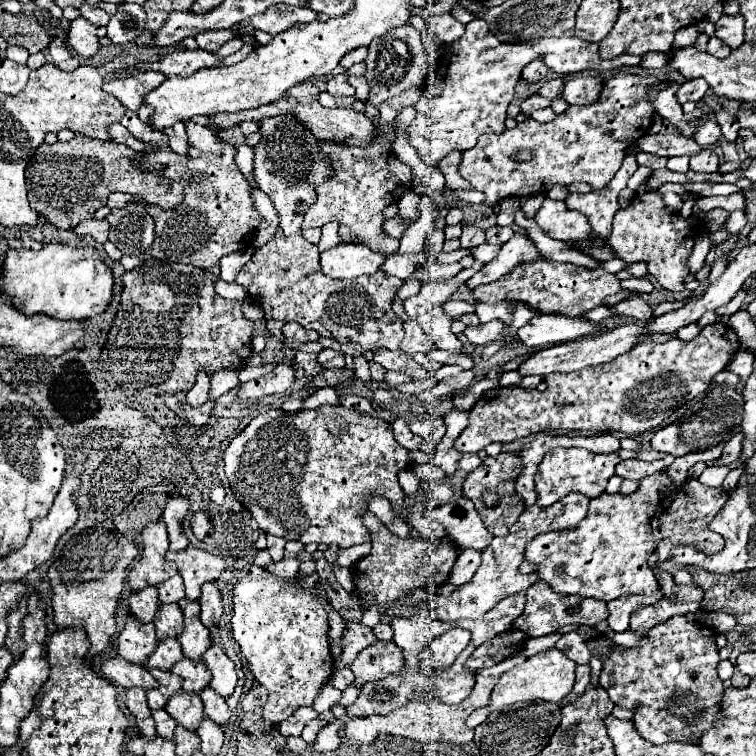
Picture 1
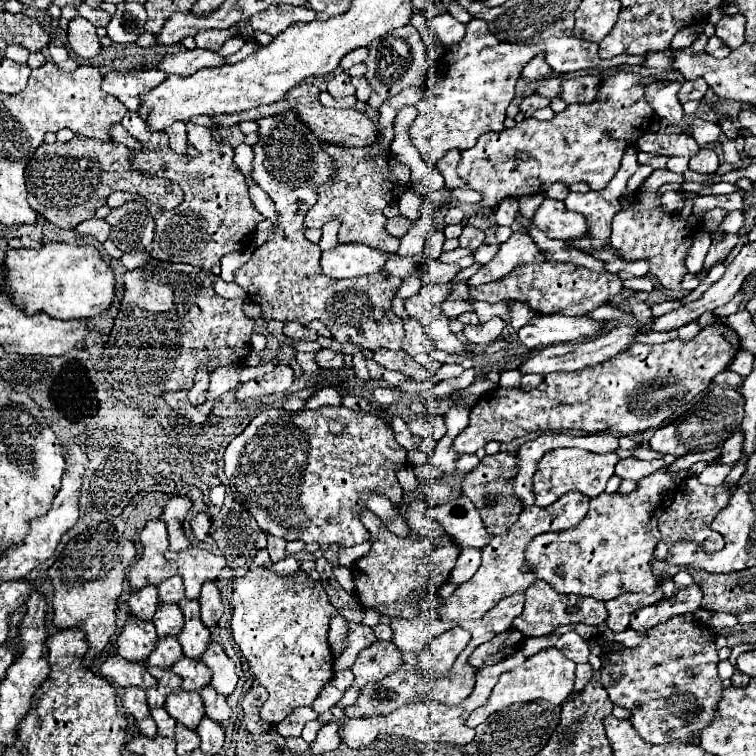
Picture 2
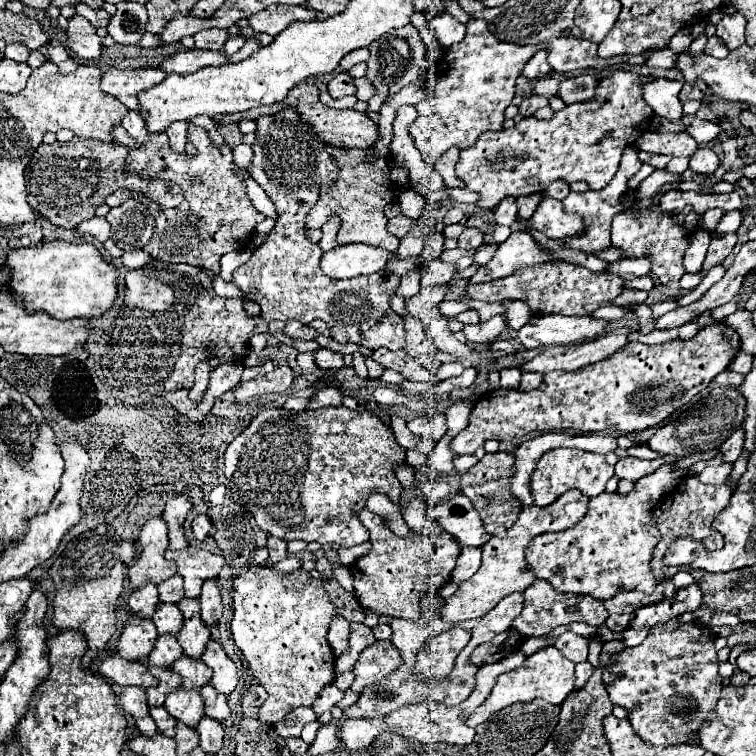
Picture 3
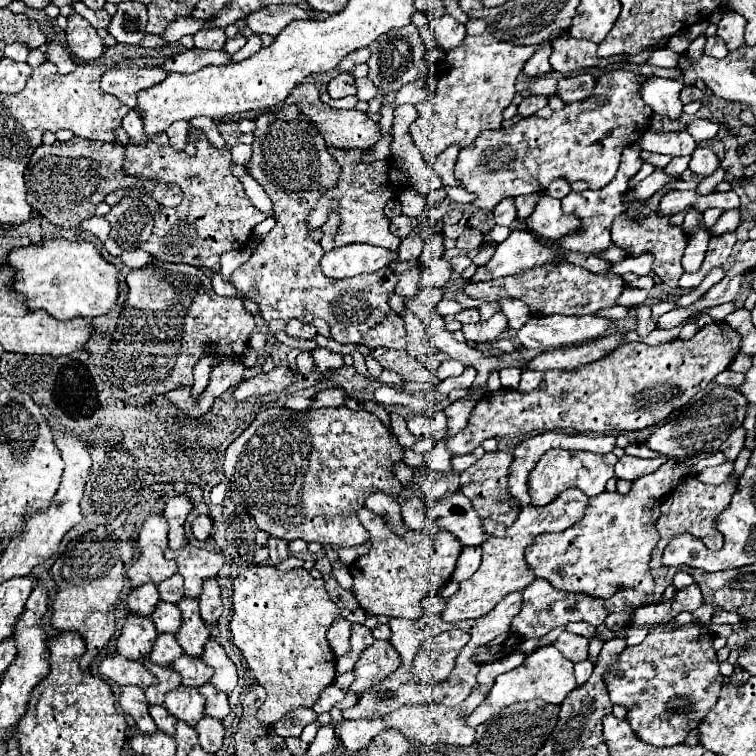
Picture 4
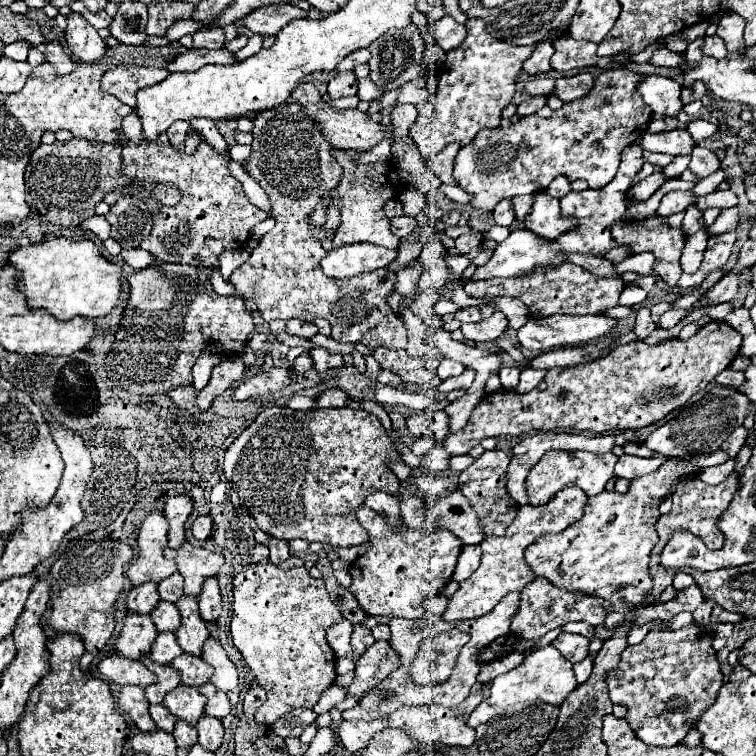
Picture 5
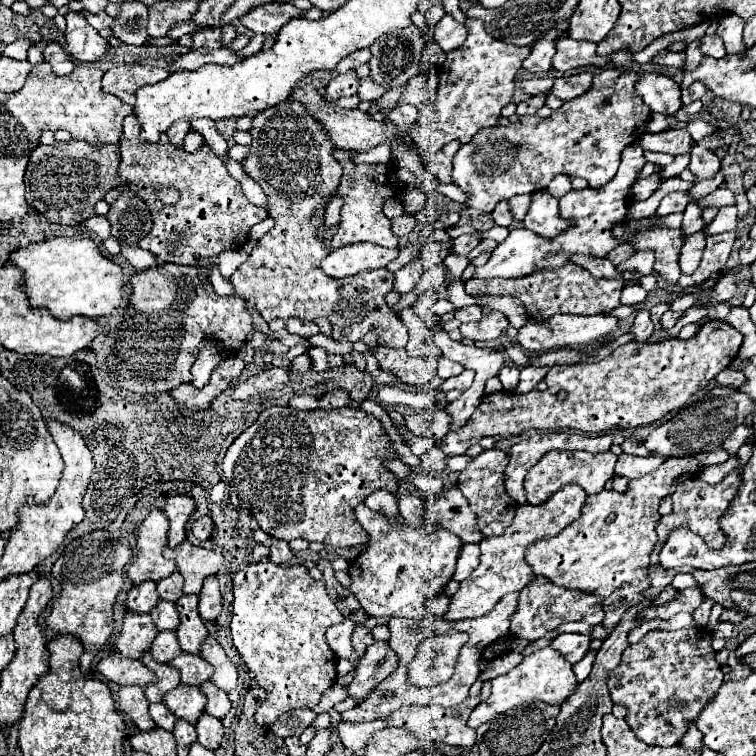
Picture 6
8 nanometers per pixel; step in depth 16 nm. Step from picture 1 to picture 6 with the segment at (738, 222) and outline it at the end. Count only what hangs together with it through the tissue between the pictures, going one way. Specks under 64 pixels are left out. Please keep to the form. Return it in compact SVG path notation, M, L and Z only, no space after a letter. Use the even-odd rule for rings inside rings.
M723 206L718 212L718 216L714 218L712 224L704 226L706 234L722 234L722 232L730 232L736 228L738 222L738 210L736 206Z

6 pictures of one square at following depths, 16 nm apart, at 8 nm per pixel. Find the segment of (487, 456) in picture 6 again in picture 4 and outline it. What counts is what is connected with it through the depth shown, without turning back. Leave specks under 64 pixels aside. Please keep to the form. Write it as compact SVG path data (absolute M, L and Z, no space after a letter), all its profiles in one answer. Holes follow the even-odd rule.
M486 452L474 466L470 466L466 472L460 474L460 488L462 494L472 500L474 510L482 518L482 526L490 536L504 536L506 528L514 524L520 504L508 496L508 468L512 464L512 454L508 452Z

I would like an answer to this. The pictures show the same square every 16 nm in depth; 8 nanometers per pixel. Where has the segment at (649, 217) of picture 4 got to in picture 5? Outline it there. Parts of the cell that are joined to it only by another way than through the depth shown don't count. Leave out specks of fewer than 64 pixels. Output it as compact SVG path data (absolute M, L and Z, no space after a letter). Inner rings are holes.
M652 214L644 220L632 220L628 216L622 216L614 222L614 240L618 246L628 246L632 254L640 254L640 252L652 252L654 254L654 274L658 274L668 286L678 286L678 278L682 276L682 268L680 268L680 256L682 256L682 248L686 244L686 236L682 232L682 228L670 228L666 224L666 218Z

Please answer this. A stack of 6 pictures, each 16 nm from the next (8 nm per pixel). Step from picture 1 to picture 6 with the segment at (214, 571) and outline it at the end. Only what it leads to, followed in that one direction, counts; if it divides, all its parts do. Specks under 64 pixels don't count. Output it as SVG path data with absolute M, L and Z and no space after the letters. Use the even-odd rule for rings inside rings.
M188 540L178 548L166 548L164 556L172 558L178 572L184 576L184 594L200 594L204 578L218 574L224 564L224 556L220 552L192 546Z

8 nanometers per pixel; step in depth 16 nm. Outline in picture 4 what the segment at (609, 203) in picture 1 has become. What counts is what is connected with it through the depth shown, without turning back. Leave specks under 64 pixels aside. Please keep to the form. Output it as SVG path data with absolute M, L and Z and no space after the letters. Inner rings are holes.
M632 144L628 148L624 148L624 154L622 154L622 162L620 162L620 168L618 168L618 174L614 176L614 180L602 188L602 190L586 190L586 192L570 192L564 200L562 200L562 208L566 214L578 214L580 220L582 220L582 230L572 234L572 236L564 236L560 240L560 248L562 250L576 250L576 252L584 252L584 254L598 254L598 252L604 252L608 248L612 248L612 238L610 238L610 226L612 226L612 220L616 216L620 216L626 206L624 206L624 196L628 192L628 182L630 178L640 170L642 166L642 160L640 160L640 146L638 144Z

